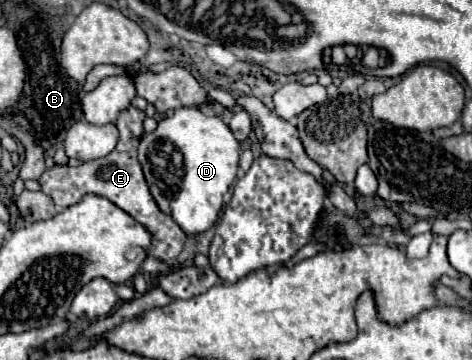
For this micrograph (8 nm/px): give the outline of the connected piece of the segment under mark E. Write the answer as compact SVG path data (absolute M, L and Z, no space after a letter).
M129 106L117 120L117 130L119 130L119 142L115 150L103 158L85 162L81 166L53 166L51 170L45 170L43 176L39 178L39 184L47 196L53 198L57 208L69 208L77 204L85 194L97 194L107 200L111 200L115 206L125 210L131 218L135 218L145 230L151 234L151 244L149 244L149 256L161 260L167 268L175 270L179 268L179 254L183 250L183 244L187 236L183 230L173 222L171 216L163 214L157 206L155 200L151 198L151 192L147 188L147 182L143 178L141 166L137 162L137 146L143 136L143 120L145 112Z

